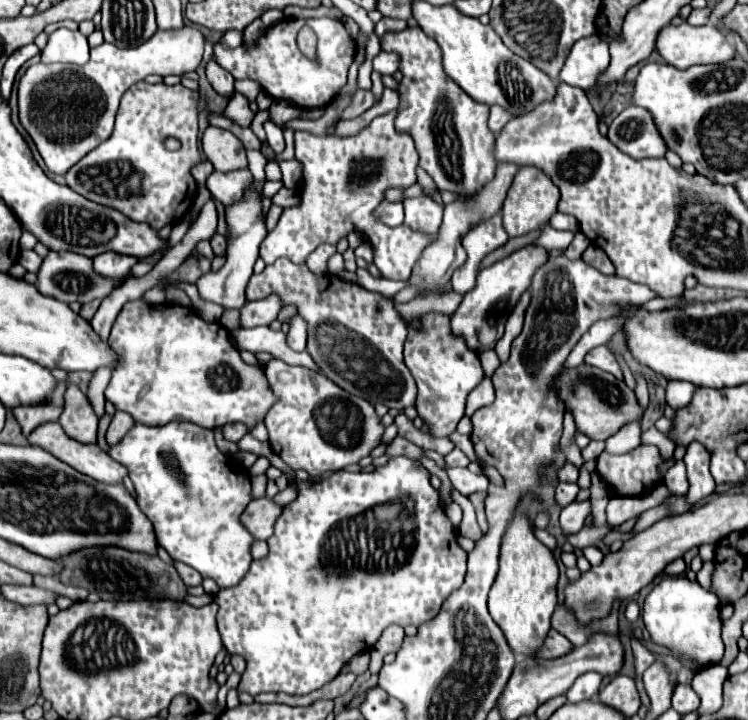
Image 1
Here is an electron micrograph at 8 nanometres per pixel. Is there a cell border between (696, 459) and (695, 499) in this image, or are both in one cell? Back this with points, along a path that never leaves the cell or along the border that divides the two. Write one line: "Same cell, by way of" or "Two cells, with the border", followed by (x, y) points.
Same cell, by way of (696, 478)

